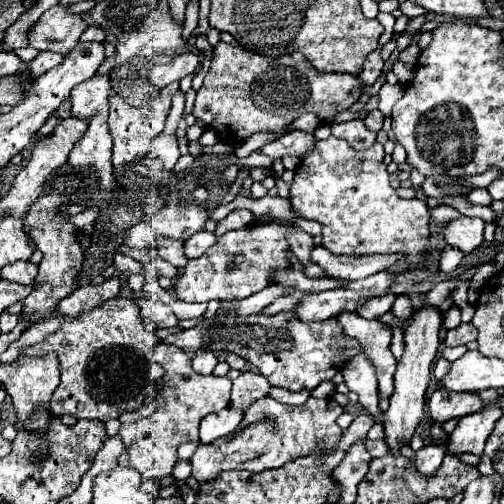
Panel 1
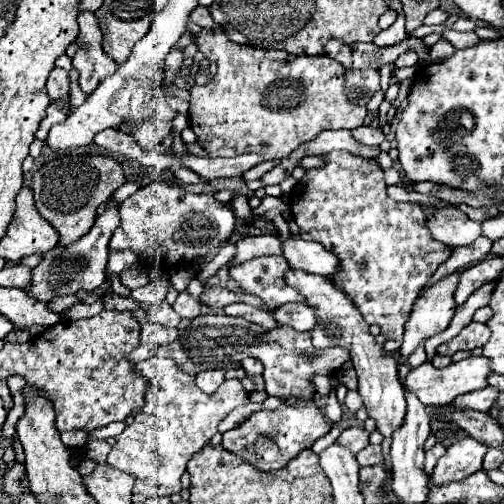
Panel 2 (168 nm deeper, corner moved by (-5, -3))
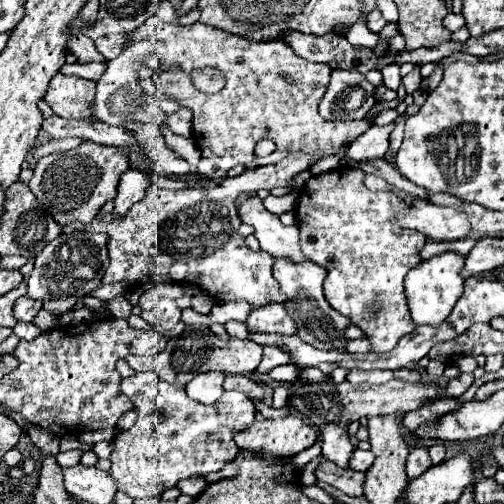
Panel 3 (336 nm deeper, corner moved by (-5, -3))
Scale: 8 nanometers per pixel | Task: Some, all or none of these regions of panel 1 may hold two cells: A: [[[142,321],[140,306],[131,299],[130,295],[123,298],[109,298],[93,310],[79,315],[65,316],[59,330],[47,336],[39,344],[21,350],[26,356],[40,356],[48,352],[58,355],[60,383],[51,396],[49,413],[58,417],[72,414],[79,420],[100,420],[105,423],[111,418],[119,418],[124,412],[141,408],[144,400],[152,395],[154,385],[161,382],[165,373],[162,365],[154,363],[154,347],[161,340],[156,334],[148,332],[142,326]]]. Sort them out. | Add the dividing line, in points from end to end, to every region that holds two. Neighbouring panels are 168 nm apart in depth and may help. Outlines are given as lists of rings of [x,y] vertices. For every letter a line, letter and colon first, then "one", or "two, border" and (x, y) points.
A: one

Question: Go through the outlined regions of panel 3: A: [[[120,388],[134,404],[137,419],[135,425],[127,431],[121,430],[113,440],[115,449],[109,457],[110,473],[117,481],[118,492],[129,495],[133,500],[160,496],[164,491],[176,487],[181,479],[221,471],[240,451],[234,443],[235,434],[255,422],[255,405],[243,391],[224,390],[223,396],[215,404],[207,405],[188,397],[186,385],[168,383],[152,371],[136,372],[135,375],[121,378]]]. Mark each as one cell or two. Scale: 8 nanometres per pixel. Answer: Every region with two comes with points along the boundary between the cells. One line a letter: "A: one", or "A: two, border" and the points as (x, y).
A: one

